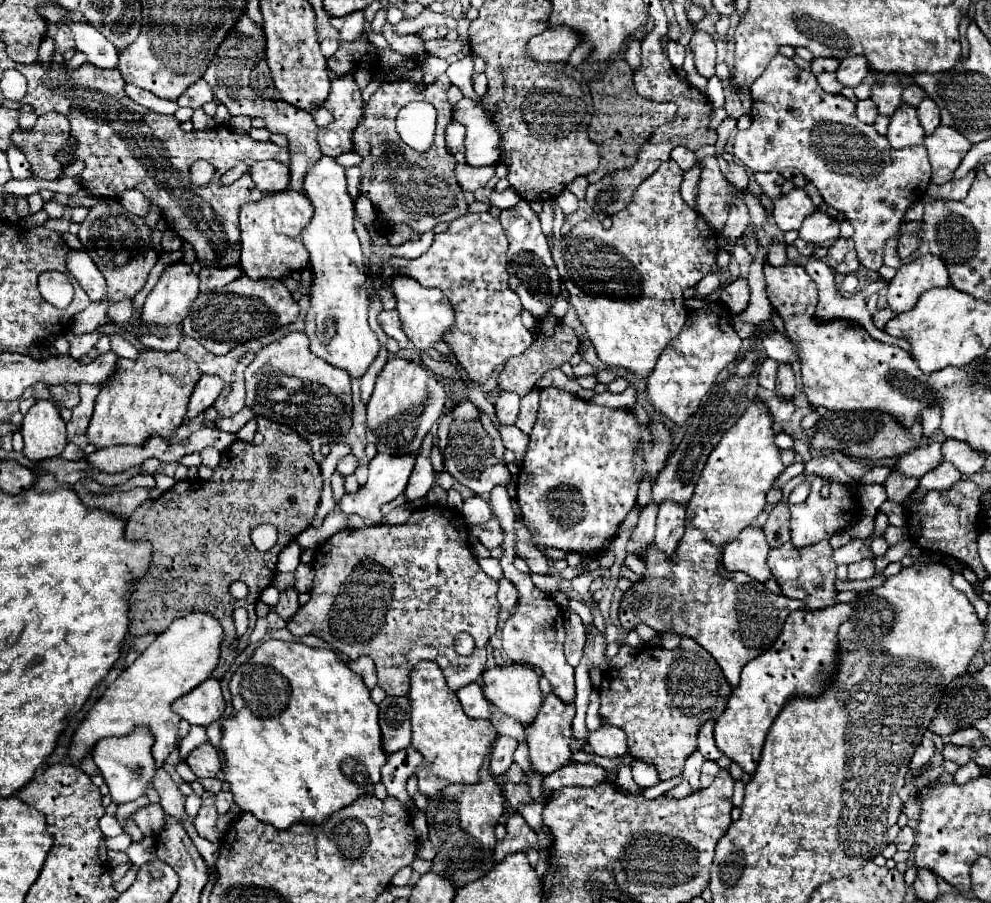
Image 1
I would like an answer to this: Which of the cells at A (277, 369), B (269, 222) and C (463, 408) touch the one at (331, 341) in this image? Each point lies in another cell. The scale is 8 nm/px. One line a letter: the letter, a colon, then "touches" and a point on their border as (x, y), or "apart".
A: touches (324, 359)
B: touches (306, 226)
C: apart

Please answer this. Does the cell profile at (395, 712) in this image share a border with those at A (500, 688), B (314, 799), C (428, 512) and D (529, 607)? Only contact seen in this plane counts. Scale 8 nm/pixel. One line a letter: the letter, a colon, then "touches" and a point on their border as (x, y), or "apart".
A: apart
B: touches (380, 731)
C: touches (395, 695)
D: apart

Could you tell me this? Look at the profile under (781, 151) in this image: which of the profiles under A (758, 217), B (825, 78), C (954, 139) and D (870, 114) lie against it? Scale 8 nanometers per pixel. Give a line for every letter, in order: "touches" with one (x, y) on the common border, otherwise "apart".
A: apart
B: touches (823, 89)
C: touches (929, 161)
D: touches (858, 118)

